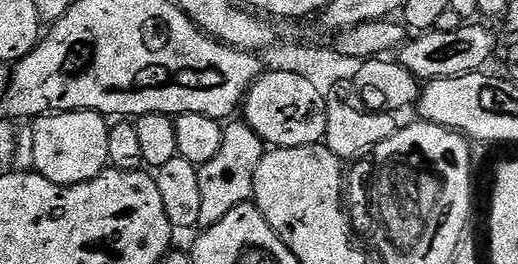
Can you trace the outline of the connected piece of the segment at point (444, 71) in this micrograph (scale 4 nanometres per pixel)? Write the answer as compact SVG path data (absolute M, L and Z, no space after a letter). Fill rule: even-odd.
M467 22L463 27L445 34L432 30L412 35L407 43L398 49L397 62L423 82L478 72L495 52L494 34L479 23Z

